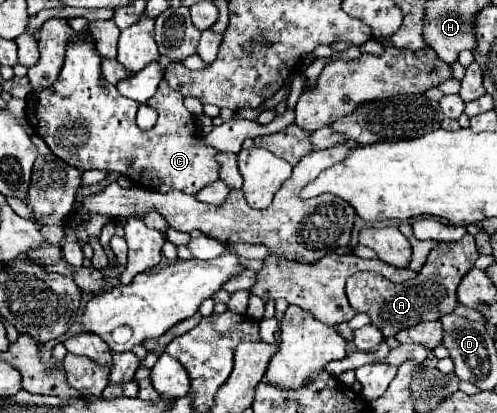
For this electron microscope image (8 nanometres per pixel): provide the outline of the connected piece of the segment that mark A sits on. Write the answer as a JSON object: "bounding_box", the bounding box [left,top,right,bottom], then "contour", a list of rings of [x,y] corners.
{"bounding_box":[346,233,478,337],"contour":[[[466,233],[460,241],[454,243],[440,241],[430,251],[422,271],[408,283],[396,285],[378,273],[362,271],[354,273],[348,279],[346,295],[354,311],[366,313],[372,319],[372,325],[376,325],[384,333],[384,337],[394,337],[398,331],[412,327],[420,321],[436,321],[438,317],[452,313],[452,309],[458,305],[456,287],[462,281],[462,277],[474,267],[476,259],[478,251],[474,245],[474,237]]]}

